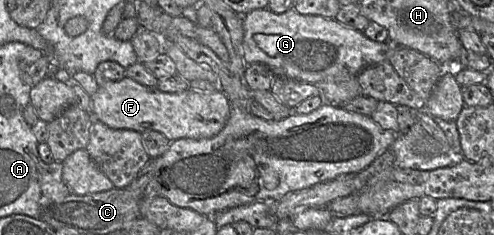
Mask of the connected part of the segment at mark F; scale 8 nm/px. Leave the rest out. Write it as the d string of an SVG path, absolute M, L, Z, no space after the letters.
M124 77L99 86L91 96L91 115L112 129L128 129L140 133L154 130L161 132L170 142L181 139L207 139L216 136L225 126L230 115L231 103L227 95L217 89L213 92L199 92L186 89L166 93L157 87L139 84Z

